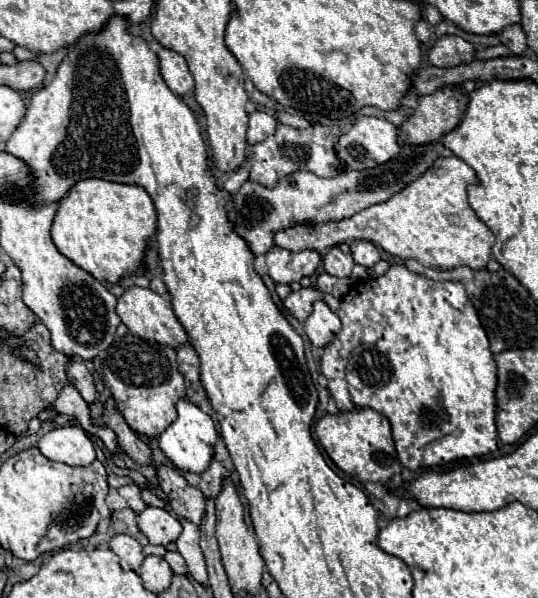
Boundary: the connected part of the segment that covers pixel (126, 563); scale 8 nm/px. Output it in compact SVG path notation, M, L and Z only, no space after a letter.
M125 533L123 535L115 535L109 541L109 547L111 547L111 551L115 551L119 555L122 569L139 571L145 555L143 555L141 545L131 535L125 535Z

